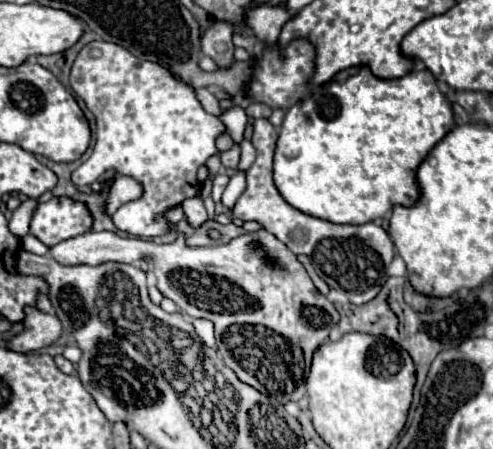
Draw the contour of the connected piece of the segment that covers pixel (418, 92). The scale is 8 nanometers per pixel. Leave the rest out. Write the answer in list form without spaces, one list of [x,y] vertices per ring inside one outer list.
[[[358,65],[358,67],[348,67],[340,73],[336,73],[328,83],[322,85],[314,85],[310,89],[310,95],[304,97],[302,101],[298,101],[294,107],[288,109],[284,123],[280,127],[280,137],[276,143],[276,151],[274,151],[274,183],[280,191],[280,195],[296,209],[300,209],[302,213],[308,213],[312,217],[320,217],[332,223],[350,223],[350,225],[362,225],[362,223],[370,223],[370,221],[378,221],[382,219],[394,205],[404,205],[410,207],[418,201],[420,191],[416,185],[416,169],[418,165],[424,161],[424,157],[428,155],[428,151],[454,127],[454,115],[452,115],[452,107],[446,101],[446,97],[440,93],[434,75],[428,69],[422,71],[410,71],[404,77],[398,79],[380,79],[376,75],[372,75],[368,65]]]

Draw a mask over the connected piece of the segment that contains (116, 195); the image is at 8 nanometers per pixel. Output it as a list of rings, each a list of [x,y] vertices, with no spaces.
[[[114,175],[114,183],[106,195],[106,209],[112,215],[120,205],[124,205],[126,201],[134,201],[138,197],[142,197],[144,189],[142,185],[128,175]]]

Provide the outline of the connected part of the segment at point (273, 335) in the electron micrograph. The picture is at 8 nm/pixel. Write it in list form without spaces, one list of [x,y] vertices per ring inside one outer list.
[[[260,229],[256,233],[244,233],[232,239],[228,245],[216,247],[188,247],[180,235],[172,245],[156,245],[152,241],[120,237],[112,231],[90,231],[74,239],[66,239],[58,245],[48,247],[48,253],[54,261],[62,265],[104,265],[108,261],[131,263],[137,257],[150,257],[154,261],[154,275],[158,279],[158,289],[164,297],[170,297],[184,313],[190,317],[206,317],[216,325],[218,355],[222,361],[254,389],[262,391],[268,397],[274,397],[280,403],[286,403],[296,393],[304,397],[306,367],[310,367],[312,353],[328,339],[330,329],[338,323],[336,307],[314,287],[306,269],[300,265],[296,255],[278,241],[270,231]]]

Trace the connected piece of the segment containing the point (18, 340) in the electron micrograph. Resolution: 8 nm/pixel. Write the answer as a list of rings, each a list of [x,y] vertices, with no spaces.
[[[26,307],[24,331],[10,341],[14,351],[34,351],[52,345],[62,335],[62,323],[54,313],[44,313],[38,307]]]

